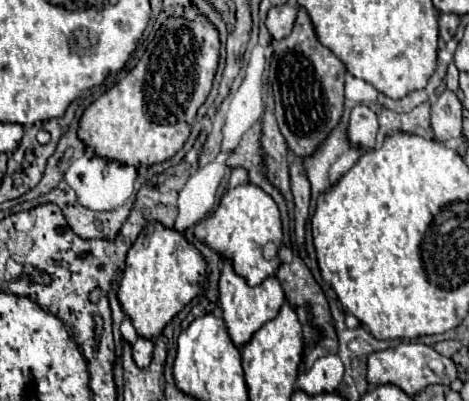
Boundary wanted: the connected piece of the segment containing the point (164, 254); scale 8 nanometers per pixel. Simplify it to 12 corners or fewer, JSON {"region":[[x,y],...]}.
{"region":[[148,223],[118,301],[154,339],[200,293],[206,263],[184,235]]}

